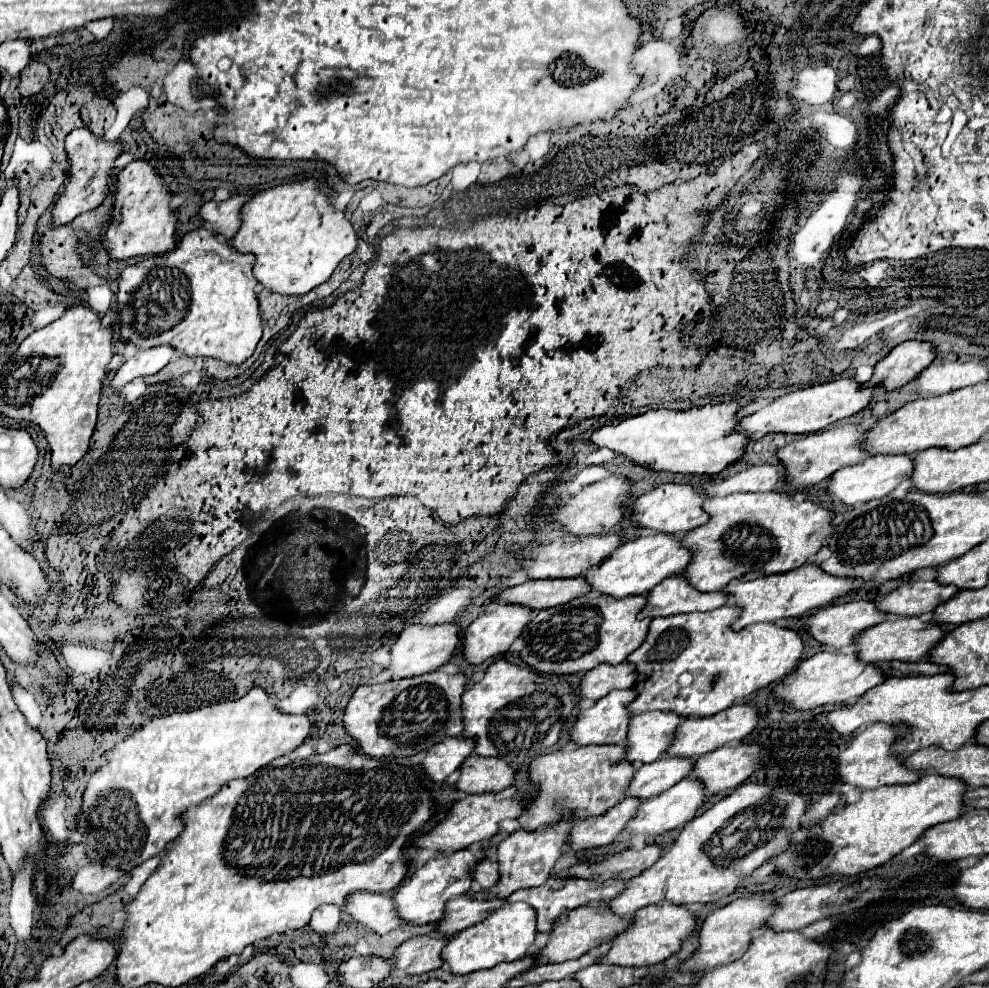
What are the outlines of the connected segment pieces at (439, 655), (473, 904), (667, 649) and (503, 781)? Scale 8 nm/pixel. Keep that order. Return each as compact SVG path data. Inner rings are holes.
M443 622L443 624L411 624L407 626L395 646L391 648L391 678L411 678L427 672L435 672L441 666L445 666L455 654L459 654L461 646L461 636L459 636L459 624L455 622Z
M475 892L457 896L457 898L449 900L449 904L445 908L445 916L439 922L437 932L443 932L447 936L457 934L457 932L485 920L485 916L489 916L491 910L495 910L503 904L505 904L505 898L499 898L499 896L491 896L489 900L477 900Z
M721 606L711 612L693 612L681 616L663 616L655 618L649 626L649 636L627 660L637 666L639 678L635 688L639 690L639 698L629 704L633 714L641 714L647 710L675 710L681 716L713 716L725 708L729 708L735 700L747 698L751 692L773 684L785 678L789 672L797 668L803 656L803 640L799 632L791 628L781 628L775 624L753 624L739 632L733 630L735 620L741 616L741 608L737 606Z
M471 754L461 764L461 776L457 780L457 788L463 792L479 794L479 792L501 792L515 782L517 770L503 758L479 756Z

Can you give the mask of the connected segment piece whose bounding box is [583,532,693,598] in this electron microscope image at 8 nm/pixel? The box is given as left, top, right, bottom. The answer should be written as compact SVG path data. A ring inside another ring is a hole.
M651 534L651 536L639 536L635 540L625 542L613 556L601 562L601 566L591 568L583 576L589 578L589 584L593 590L613 596L613 598L625 598L633 594L649 594L659 582L663 582L669 576L681 574L693 560L693 552L689 548L683 548L681 538L675 534Z

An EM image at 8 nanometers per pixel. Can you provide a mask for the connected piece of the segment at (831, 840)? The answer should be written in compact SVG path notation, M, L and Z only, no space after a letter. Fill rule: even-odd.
M925 774L913 784L895 784L895 786L881 786L877 790L865 790L859 802L849 804L845 806L843 812L833 812L825 820L819 822L819 826L823 828L821 836L807 838L805 828L793 830L793 840L791 840L789 850L783 852L779 858L775 858L777 870L793 878L823 878L831 874L833 876L855 876L869 868L881 866L889 862L893 856L897 856L903 848L911 846L917 838L921 838L925 830L961 816L961 812L965 812L963 796L967 790L969 786L963 780L947 778L941 774Z

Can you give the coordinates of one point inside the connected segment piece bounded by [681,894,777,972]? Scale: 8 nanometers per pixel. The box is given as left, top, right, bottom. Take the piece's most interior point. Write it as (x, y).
(725, 935)

